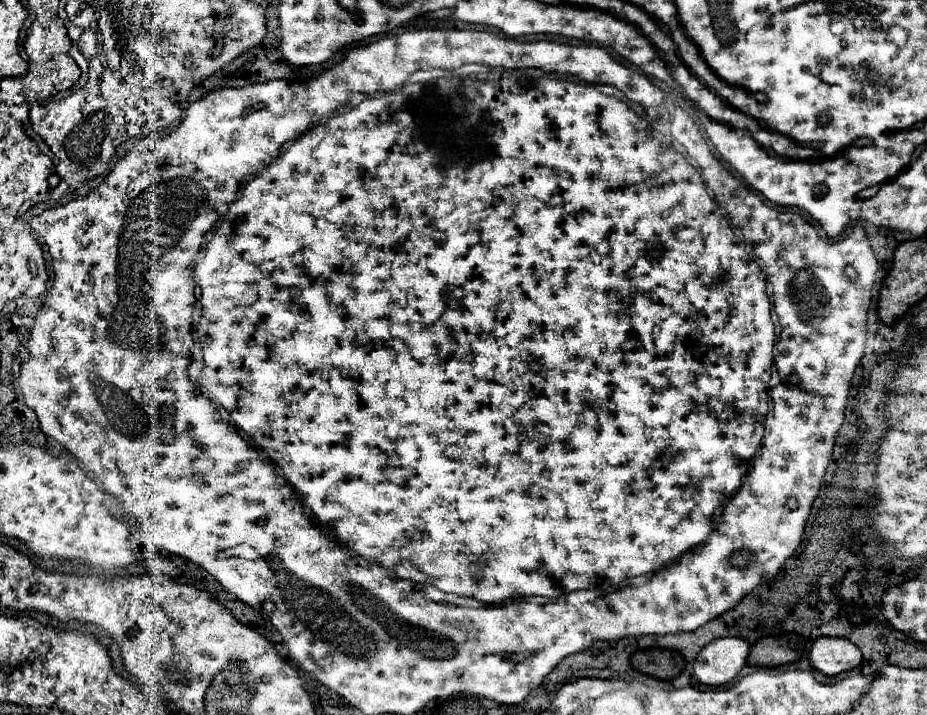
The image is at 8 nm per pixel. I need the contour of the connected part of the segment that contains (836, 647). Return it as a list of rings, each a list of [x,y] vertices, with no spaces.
[[[819,637],[809,651],[811,665],[823,675],[839,675],[861,663],[861,651],[841,637]]]

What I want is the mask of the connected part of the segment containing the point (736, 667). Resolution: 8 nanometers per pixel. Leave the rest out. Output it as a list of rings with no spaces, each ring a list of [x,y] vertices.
[[[721,637],[699,651],[693,661],[695,677],[705,685],[727,685],[745,667],[749,643],[739,637]]]

